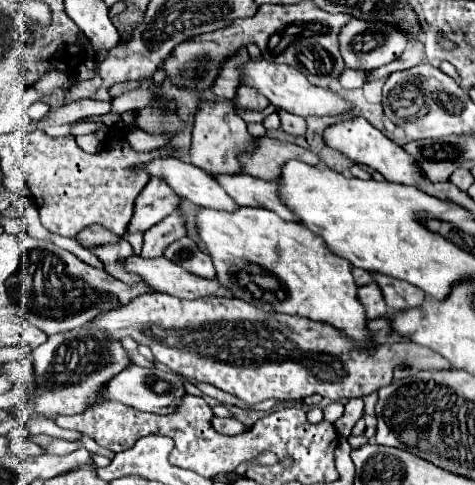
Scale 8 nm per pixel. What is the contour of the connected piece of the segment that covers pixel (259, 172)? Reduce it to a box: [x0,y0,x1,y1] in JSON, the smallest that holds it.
[241,137,321,181]

